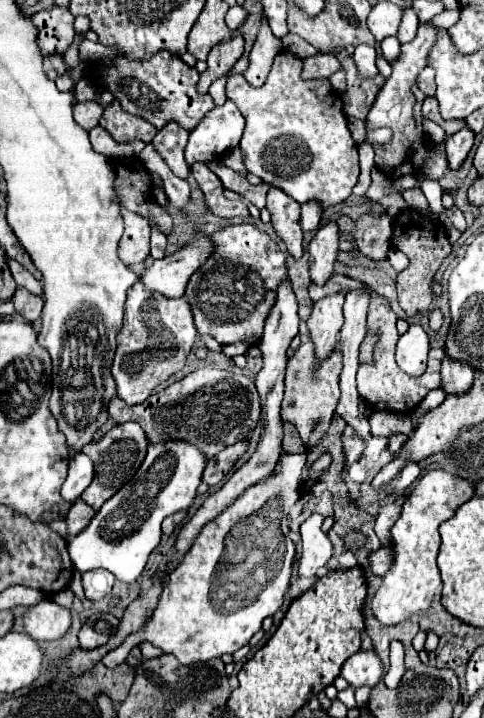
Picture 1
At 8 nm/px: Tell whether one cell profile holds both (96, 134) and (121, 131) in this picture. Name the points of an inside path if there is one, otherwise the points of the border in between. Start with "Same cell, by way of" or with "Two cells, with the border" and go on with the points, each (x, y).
Two cells, with the border (99, 124), (108, 133), (110, 133), (112, 139), (114, 139), (116, 143), (131, 144), (131, 142), (144, 142), (147, 144)

